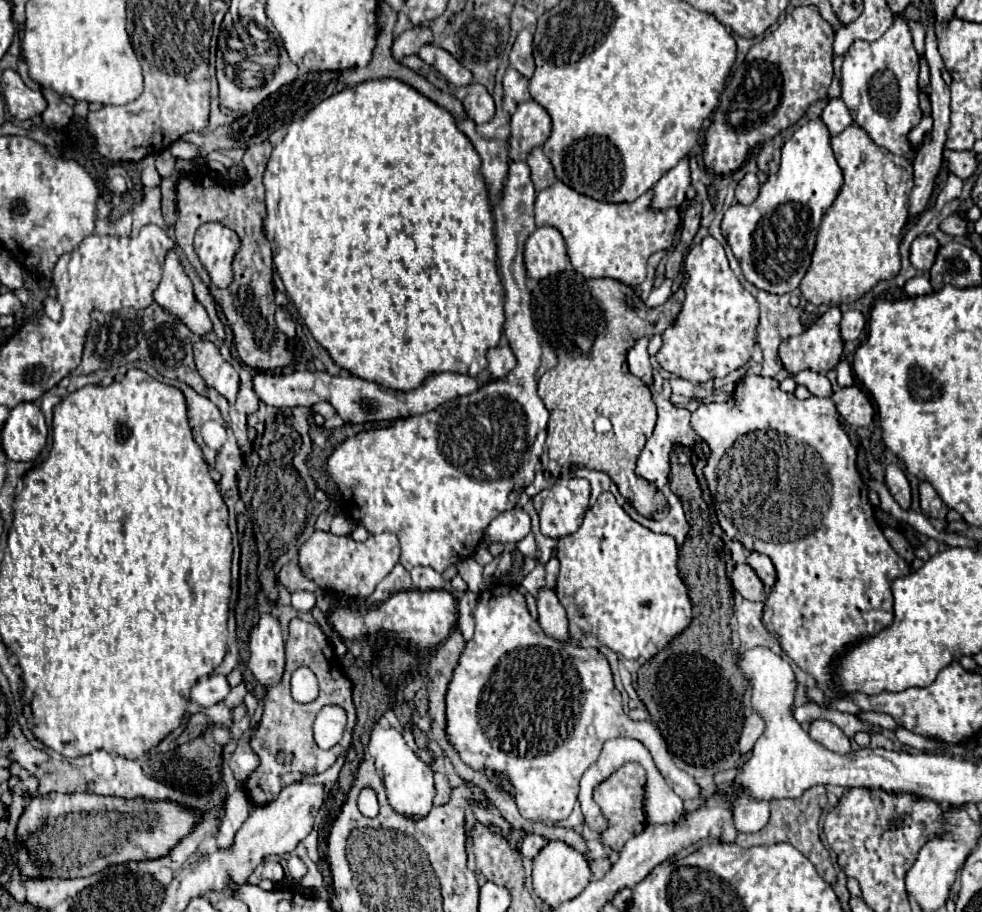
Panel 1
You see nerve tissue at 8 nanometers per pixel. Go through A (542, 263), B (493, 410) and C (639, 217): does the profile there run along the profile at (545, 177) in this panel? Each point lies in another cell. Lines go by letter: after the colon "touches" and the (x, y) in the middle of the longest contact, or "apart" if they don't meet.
A: apart
B: touches (530, 177)
C: touches (547, 187)

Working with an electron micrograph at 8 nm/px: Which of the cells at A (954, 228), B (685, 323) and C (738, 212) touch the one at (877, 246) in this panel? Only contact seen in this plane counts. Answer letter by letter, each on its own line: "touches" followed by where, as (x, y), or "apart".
A: apart
B: apart
C: touches (825, 212)

